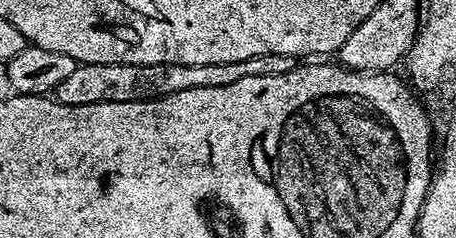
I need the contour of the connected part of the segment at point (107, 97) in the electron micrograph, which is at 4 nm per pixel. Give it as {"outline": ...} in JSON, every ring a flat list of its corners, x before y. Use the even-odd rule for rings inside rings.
{"outline":[[262,54,249,60,225,64,157,64,156,66,118,66,117,64,79,64,53,91,56,102,66,106,105,104,106,102,141,102,164,94,185,92,189,88,221,88,245,80,245,76,281,76,295,69,296,55]]}

